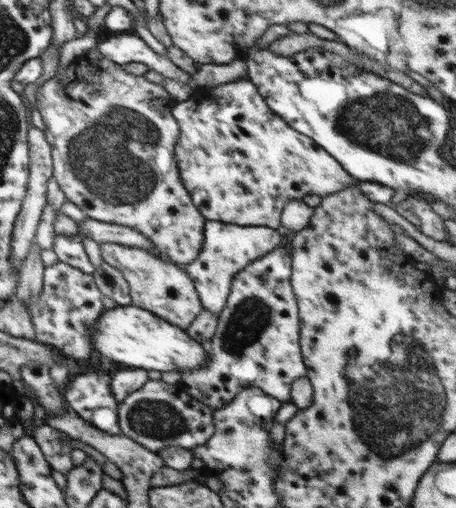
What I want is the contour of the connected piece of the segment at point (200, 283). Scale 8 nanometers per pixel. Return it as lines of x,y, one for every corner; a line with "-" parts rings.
205,221
204,246
198,258
184,269
192,278
204,310
219,313
224,309
230,295
232,278
252,261
276,250
282,243
282,235
270,227
244,228
218,221

